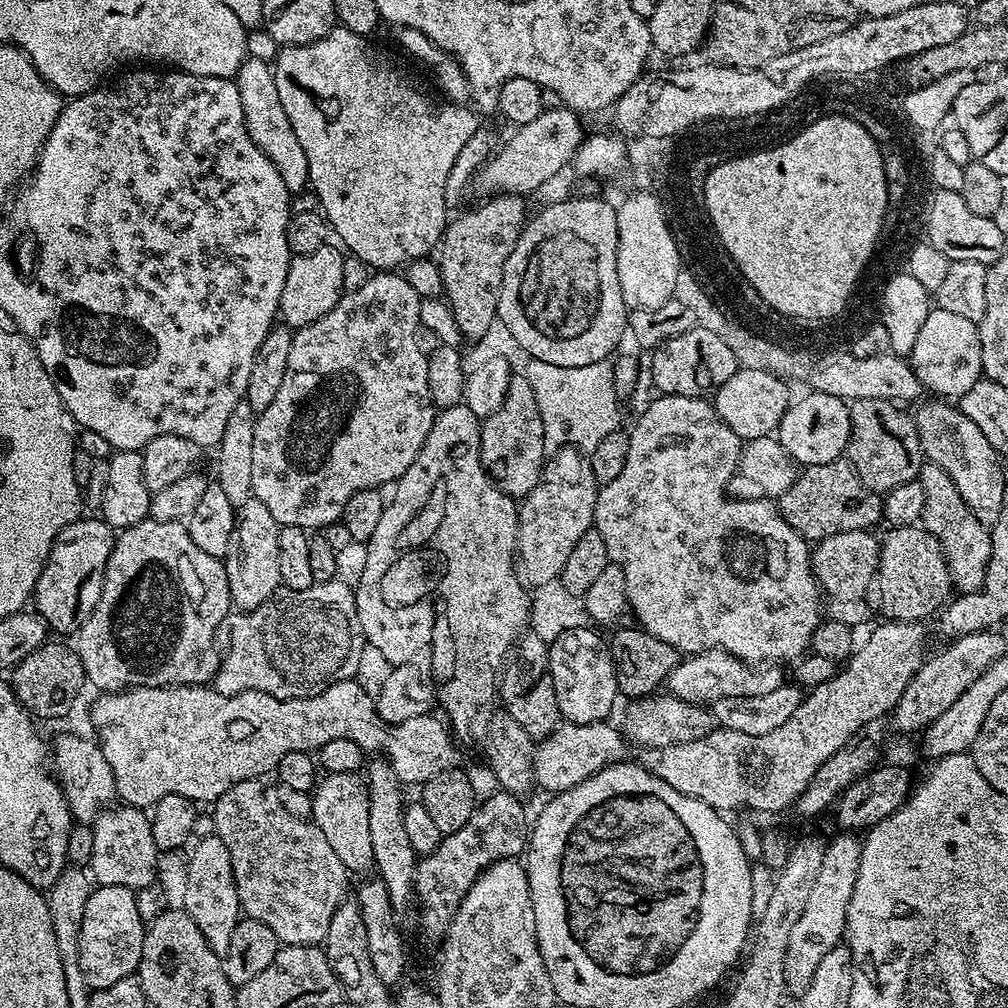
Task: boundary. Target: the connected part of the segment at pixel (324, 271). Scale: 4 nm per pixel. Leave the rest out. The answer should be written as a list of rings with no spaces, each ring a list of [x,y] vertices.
[[[325,246],[314,250],[314,254],[293,256],[286,270],[286,286],[282,286],[279,319],[289,328],[305,328],[310,322],[318,322],[322,314],[330,314],[334,306],[344,295],[342,282],[342,266],[345,253],[339,247]]]

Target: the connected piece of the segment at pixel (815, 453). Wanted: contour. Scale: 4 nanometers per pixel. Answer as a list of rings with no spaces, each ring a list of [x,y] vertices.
[[[809,391],[801,400],[793,399],[788,405],[778,429],[780,445],[797,465],[807,466],[834,462],[845,455],[850,438],[850,407],[834,394]]]

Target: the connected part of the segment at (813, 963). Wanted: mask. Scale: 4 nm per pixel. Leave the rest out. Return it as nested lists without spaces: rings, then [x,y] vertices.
[[[848,830],[839,834],[841,836],[825,843],[822,867],[818,870],[810,899],[806,902],[806,910],[802,910],[802,918],[794,922],[794,930],[790,930],[790,942],[784,955],[784,986],[789,993],[802,994],[813,981],[822,958],[826,958],[826,954],[830,954],[830,950],[834,950],[846,936],[848,908],[854,898],[854,886],[860,881],[858,870],[862,858],[862,840]]]

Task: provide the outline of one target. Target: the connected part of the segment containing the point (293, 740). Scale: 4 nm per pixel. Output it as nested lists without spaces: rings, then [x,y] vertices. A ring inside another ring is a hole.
[[[356,678],[339,680],[318,694],[293,700],[283,700],[271,696],[269,692],[243,692],[227,696],[216,691],[215,687],[198,684],[126,688],[123,692],[97,695],[97,700],[92,704],[92,724],[100,728],[99,739],[106,762],[110,762],[110,770],[114,770],[119,799],[125,805],[145,810],[166,798],[166,794],[182,794],[182,798],[190,798],[193,802],[214,802],[238,782],[267,777],[267,772],[268,775],[275,773],[278,762],[282,762],[286,754],[315,753],[326,746],[326,742],[334,742],[334,738],[350,738],[350,742],[358,742],[365,753],[383,754],[404,786],[422,786],[434,778],[434,774],[442,774],[442,770],[450,770],[461,763],[455,742],[448,740],[449,725],[439,715],[406,718],[406,722],[389,727],[378,714],[375,699],[360,692],[358,681]]]

